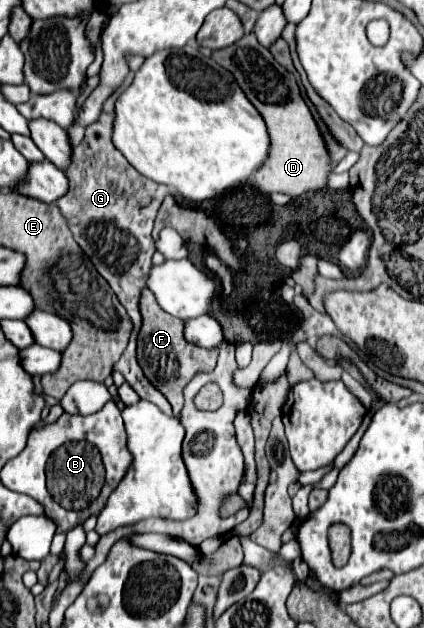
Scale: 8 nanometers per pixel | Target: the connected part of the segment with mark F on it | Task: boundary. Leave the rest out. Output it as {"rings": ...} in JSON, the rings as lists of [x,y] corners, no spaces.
{"rings":[[[144,289],[140,299],[140,311],[142,311],[142,329],[138,335],[138,361],[144,369],[144,375],[168,397],[174,415],[180,415],[184,403],[182,403],[182,389],[190,381],[190,377],[196,371],[212,371],[216,367],[216,349],[204,349],[198,345],[190,345],[184,339],[184,321],[164,313],[160,309],[154,293],[150,289]]]}

